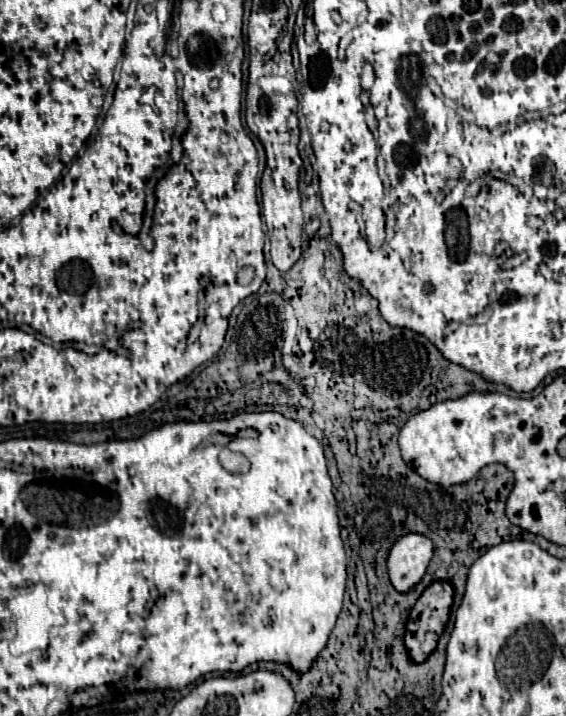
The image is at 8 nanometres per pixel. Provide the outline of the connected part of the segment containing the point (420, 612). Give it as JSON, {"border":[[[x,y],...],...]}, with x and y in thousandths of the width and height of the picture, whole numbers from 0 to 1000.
{"border":[[[772,810],[733,841],[716,885],[716,902],[733,925],[747,925],[769,908],[772,894],[793,866],[800,832],[800,816]]]}

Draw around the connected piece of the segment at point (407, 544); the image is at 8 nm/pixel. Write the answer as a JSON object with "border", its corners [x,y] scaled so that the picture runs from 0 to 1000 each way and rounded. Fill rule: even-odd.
{"border":[[[747,746],[708,749],[687,771],[687,807],[701,827],[726,824],[765,779],[765,757]]]}

